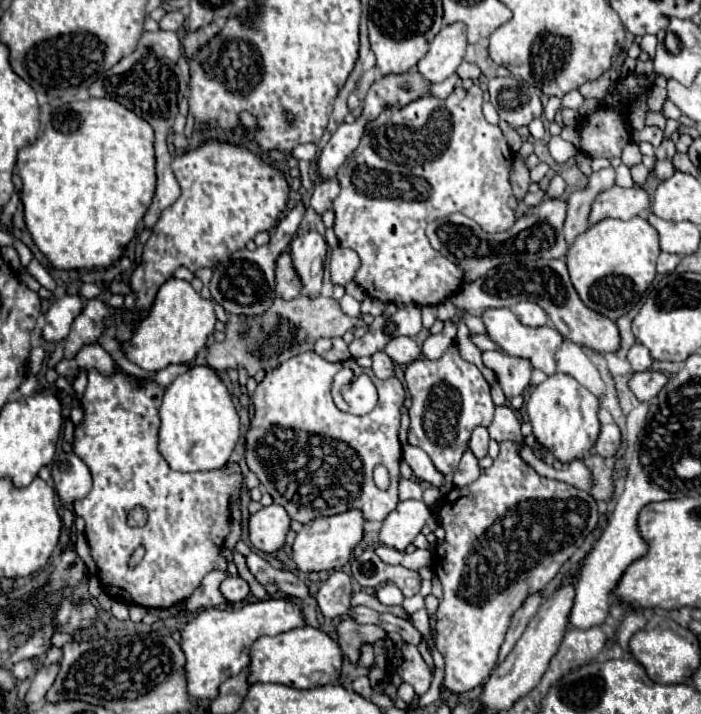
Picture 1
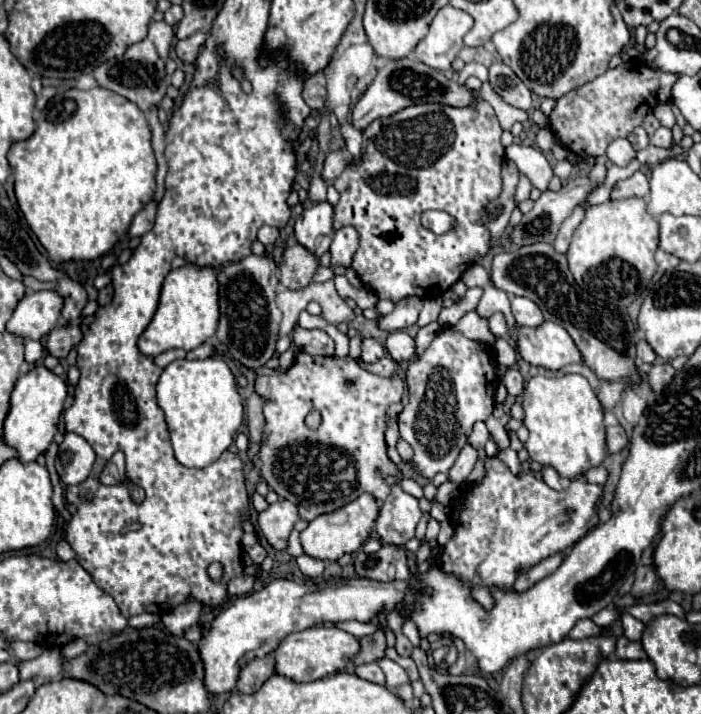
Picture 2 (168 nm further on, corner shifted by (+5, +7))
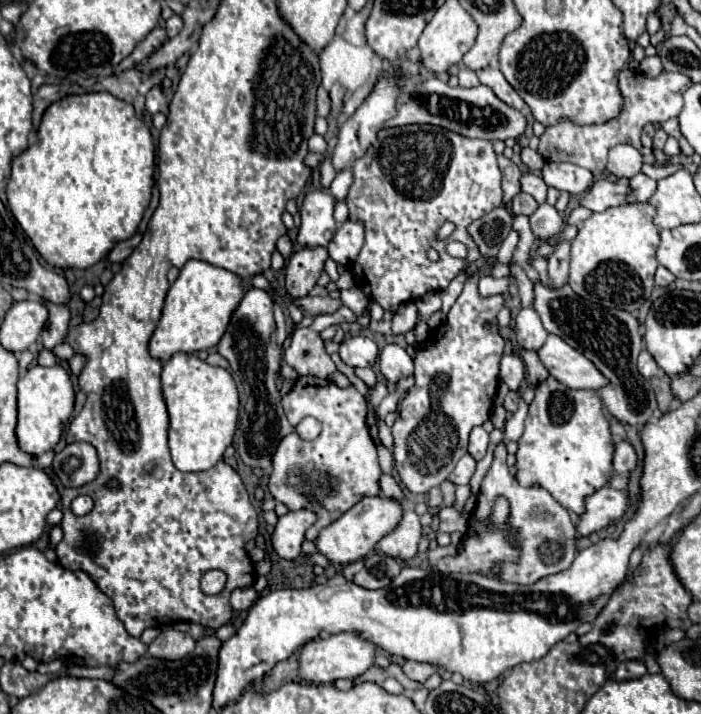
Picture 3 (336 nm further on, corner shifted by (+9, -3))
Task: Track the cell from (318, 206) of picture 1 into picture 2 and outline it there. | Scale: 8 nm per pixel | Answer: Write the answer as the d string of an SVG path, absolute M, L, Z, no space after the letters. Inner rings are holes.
M335 150L335 152L331 152L331 154L327 156L327 160L325 160L323 178L325 178L329 184L333 184L333 180L345 170L347 164L349 164L349 162L347 162L347 154L345 154L343 150Z

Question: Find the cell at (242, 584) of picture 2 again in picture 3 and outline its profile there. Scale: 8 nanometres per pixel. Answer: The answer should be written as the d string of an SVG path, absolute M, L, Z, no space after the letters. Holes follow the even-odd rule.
M237 588L233 594L231 594L231 606L233 610L237 612L243 612L243 610L249 610L253 606L253 602L257 600L257 592L255 588Z

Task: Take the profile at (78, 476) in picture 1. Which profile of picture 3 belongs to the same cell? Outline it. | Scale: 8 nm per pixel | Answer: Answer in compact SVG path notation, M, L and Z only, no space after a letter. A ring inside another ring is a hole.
M87 442L67 444L53 458L53 470L65 488L83 486L91 482L99 472L97 452Z

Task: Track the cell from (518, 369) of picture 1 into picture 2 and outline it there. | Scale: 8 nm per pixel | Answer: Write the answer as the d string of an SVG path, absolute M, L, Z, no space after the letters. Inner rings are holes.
M509 368L505 374L503 374L503 378L501 378L501 382L505 384L505 388L507 388L507 394L509 396L519 396L521 392L523 392L523 376L519 374L519 370L517 368Z

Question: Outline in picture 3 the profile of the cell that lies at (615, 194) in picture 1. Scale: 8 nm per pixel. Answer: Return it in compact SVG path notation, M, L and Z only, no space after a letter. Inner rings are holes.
M637 174L629 180L629 194L627 194L627 202L647 202L653 192L655 192L657 182L645 174Z

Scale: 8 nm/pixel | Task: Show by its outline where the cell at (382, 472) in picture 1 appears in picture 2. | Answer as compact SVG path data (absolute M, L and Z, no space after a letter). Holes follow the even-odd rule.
M388 476L386 482L391 486L391 494L385 502L381 502L375 530L385 544L403 546L415 536L415 526L421 518L419 502L401 490L395 477Z

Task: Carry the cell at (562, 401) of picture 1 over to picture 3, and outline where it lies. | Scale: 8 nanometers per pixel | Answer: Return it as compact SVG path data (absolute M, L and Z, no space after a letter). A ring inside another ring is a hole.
M555 378L535 386L535 398L529 404L525 432L517 450L517 480L521 486L543 486L553 498L575 512L585 512L585 496L609 482L613 458L613 440L609 422L603 414L599 396L591 390L571 390Z

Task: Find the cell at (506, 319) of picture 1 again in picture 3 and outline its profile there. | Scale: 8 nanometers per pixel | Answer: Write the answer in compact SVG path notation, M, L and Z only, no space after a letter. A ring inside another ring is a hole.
M549 334L547 342L537 350L537 356L547 372L569 388L599 390L607 384L607 378L593 366L593 362L555 334Z

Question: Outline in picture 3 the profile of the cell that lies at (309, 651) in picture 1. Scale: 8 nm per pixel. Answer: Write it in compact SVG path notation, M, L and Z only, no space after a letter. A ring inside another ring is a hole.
M353 632L333 634L325 640L315 638L305 646L301 646L299 650L299 678L311 684L331 684L339 678L355 680L373 664L373 656L375 656L375 644L359 638Z

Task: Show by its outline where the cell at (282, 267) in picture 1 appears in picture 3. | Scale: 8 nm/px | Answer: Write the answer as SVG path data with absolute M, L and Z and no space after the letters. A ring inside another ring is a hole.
M301 248L285 266L285 288L293 298L303 298L317 284L327 260L327 248Z

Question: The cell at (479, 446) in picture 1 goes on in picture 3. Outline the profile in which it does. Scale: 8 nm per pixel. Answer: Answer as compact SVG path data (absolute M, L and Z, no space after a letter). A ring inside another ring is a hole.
M477 426L471 430L471 438L469 438L469 454L479 462L485 456L485 450L489 446L489 434Z

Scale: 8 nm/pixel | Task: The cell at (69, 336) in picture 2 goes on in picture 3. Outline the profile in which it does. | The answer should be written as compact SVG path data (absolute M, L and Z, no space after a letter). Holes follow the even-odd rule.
M45 302L49 308L49 324L41 332L41 342L47 350L53 350L57 344L65 342L69 334L69 308Z

